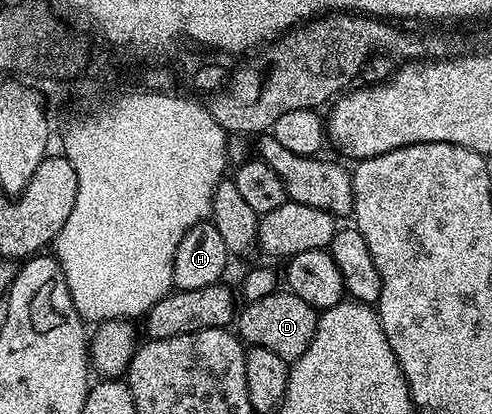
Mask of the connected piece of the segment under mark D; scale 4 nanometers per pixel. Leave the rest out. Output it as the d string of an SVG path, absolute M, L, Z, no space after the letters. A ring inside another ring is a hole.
M274 292L263 296L263 300L248 303L244 308L246 310L242 314L240 311L235 318L235 330L242 343L267 348L290 364L303 356L303 352L307 352L315 336L319 317L319 311L307 304L307 300L299 300L299 296L288 292Z

